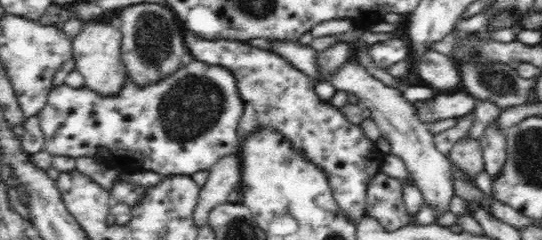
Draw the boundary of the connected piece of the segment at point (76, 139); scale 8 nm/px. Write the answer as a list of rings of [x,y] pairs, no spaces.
[[[191,61],[157,79],[156,82],[137,86],[127,75],[124,88],[117,95],[103,95],[93,87],[71,88],[62,84],[51,88],[46,104],[38,113],[40,128],[45,139],[45,151],[52,156],[107,157],[117,159],[133,171],[155,171],[164,176],[193,175],[208,170],[226,155],[238,150],[238,125],[244,110],[238,97],[236,79],[223,67],[213,67],[201,61]]]

